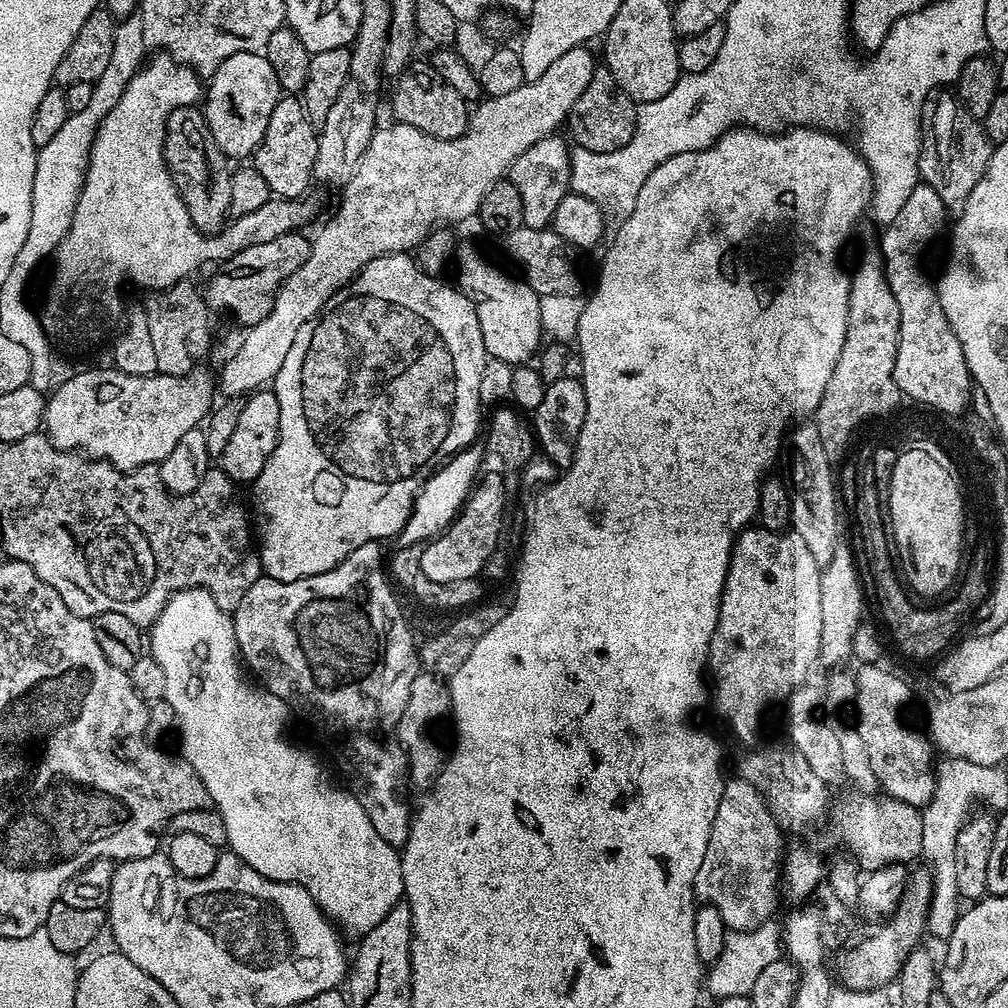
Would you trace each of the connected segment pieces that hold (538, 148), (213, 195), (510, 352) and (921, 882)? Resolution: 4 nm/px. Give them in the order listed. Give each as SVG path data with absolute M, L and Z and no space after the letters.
M553 134L534 142L526 154L518 154L516 161L508 167L506 176L512 181L514 190L522 197L522 218L525 228L546 228L551 225L558 202L570 194L572 182L572 154L570 144L563 135Z
M199 107L176 108L170 114L164 135L164 161L190 214L193 228L206 235L215 235L229 219L233 169L218 142L214 142L204 113Z
M461 243L457 247L454 257L455 268L456 276L460 279L458 287L466 298L470 298L470 302L478 314L478 326L482 330L485 353L493 360L501 360L513 366L520 366L525 362L531 361L528 359L531 356L533 359L537 355L538 349L542 344L542 329L540 326L541 297L537 296L536 291L524 283L523 279L517 278L515 275L513 275L514 277L507 276L502 269L488 264L487 258L472 244Z
M922 868L909 873L893 914L881 921L881 925L870 936L845 951L847 954L840 964L840 978L847 989L877 990L887 987L888 983L891 985L899 977L909 954L920 944L921 934L923 936L927 931L926 919L932 894L931 871Z

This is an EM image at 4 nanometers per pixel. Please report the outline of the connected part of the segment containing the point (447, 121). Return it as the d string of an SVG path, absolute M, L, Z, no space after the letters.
M409 66L400 73L392 92L392 117L398 124L409 124L434 138L449 140L458 138L468 128L469 101L463 100L456 91L432 71L431 67Z

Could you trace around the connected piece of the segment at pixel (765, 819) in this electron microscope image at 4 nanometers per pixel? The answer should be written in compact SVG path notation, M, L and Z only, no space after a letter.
M739 778L729 779L727 783L725 783L724 789L722 790L722 798L718 802L718 810L714 814L714 826L710 826L710 842L706 842L706 854L702 858L702 866L698 866L698 874L694 878L692 891L697 901L714 905L718 910L718 914L722 914L724 923L729 929L747 930L756 927L758 924L771 921L773 917L775 917L772 915L776 912L776 892L778 896L778 881L782 876L782 853L786 848L784 836L780 832L783 832L781 825L776 823L775 818L772 817L771 810L768 808L768 803L764 801L763 794L761 794L753 784Z

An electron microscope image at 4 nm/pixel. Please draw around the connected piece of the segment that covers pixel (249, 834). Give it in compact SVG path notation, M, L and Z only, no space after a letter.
M182 588L173 591L150 632L150 655L166 674L163 700L174 706L178 721L179 751L202 778L202 786L206 786L222 822L226 822L227 847L258 874L278 882L300 884L321 912L345 933L353 932L356 938L362 938L374 930L392 907L401 903L404 879L400 852L382 842L351 791L335 788L318 761L303 760L299 750L280 737L290 709L273 692L252 688L253 681L242 667L232 616L214 602L205 588Z

